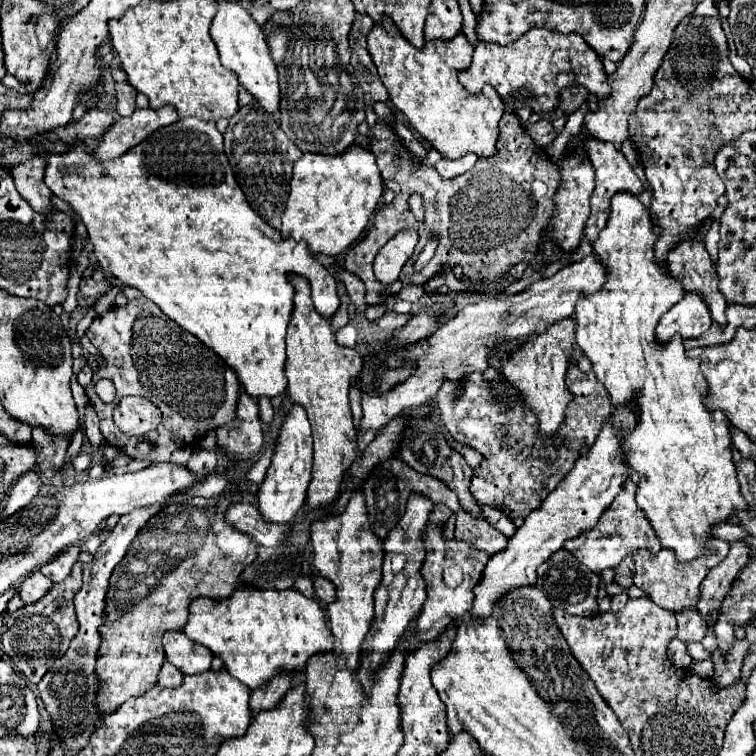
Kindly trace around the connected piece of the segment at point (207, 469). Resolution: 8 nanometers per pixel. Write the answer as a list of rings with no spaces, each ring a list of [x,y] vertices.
[[[196,450],[196,452],[192,452],[192,456],[190,456],[190,460],[188,460],[186,466],[194,474],[206,476],[206,474],[210,474],[216,468],[216,462],[218,462],[216,450]]]

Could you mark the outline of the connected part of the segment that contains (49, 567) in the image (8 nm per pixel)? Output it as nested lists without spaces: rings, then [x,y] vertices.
[[[70,546],[70,548],[66,548],[60,556],[56,556],[52,562],[48,562],[48,564],[44,564],[42,568],[40,568],[40,572],[44,574],[44,576],[48,576],[52,582],[62,582],[68,574],[70,574],[70,570],[72,570],[72,566],[78,562],[78,548],[76,546]]]

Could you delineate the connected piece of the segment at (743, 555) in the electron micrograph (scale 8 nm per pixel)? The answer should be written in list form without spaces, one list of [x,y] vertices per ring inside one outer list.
[[[736,540],[732,542],[730,554],[718,566],[714,566],[704,578],[700,588],[700,602],[696,604],[696,610],[700,610],[706,622],[706,630],[708,630],[708,614],[718,614],[724,596],[728,594],[740,570],[746,566],[748,558],[750,558],[750,546],[742,540]]]

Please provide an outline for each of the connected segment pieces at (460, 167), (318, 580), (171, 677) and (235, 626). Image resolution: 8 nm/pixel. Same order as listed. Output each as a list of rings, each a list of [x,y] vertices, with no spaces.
[[[466,154],[464,158],[456,158],[456,160],[442,158],[440,162],[436,162],[436,170],[442,178],[454,178],[468,172],[476,164],[476,160],[478,160],[476,154]]]
[[[316,576],[316,578],[314,578],[314,588],[316,588],[316,598],[318,598],[322,604],[330,604],[330,602],[334,602],[336,588],[332,586],[332,582],[328,582],[328,578]]]
[[[164,662],[162,670],[158,674],[158,684],[162,688],[176,688],[182,684],[182,678],[184,678],[184,674],[180,674],[180,670],[176,670],[176,666]]]
[[[238,586],[224,602],[196,598],[190,606],[184,632],[192,642],[220,656],[226,670],[252,690],[280,672],[304,668],[312,654],[334,648],[320,604],[314,598],[306,598],[296,588],[252,590],[252,586]]]

